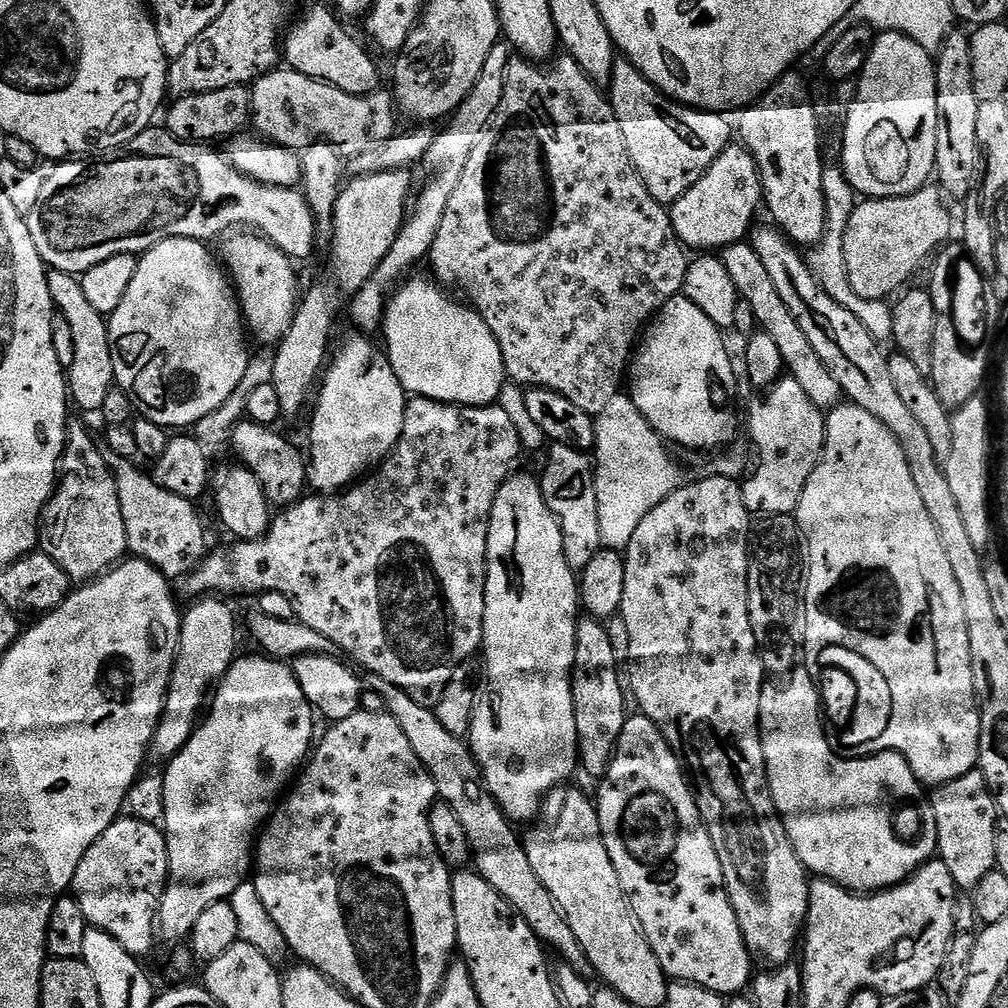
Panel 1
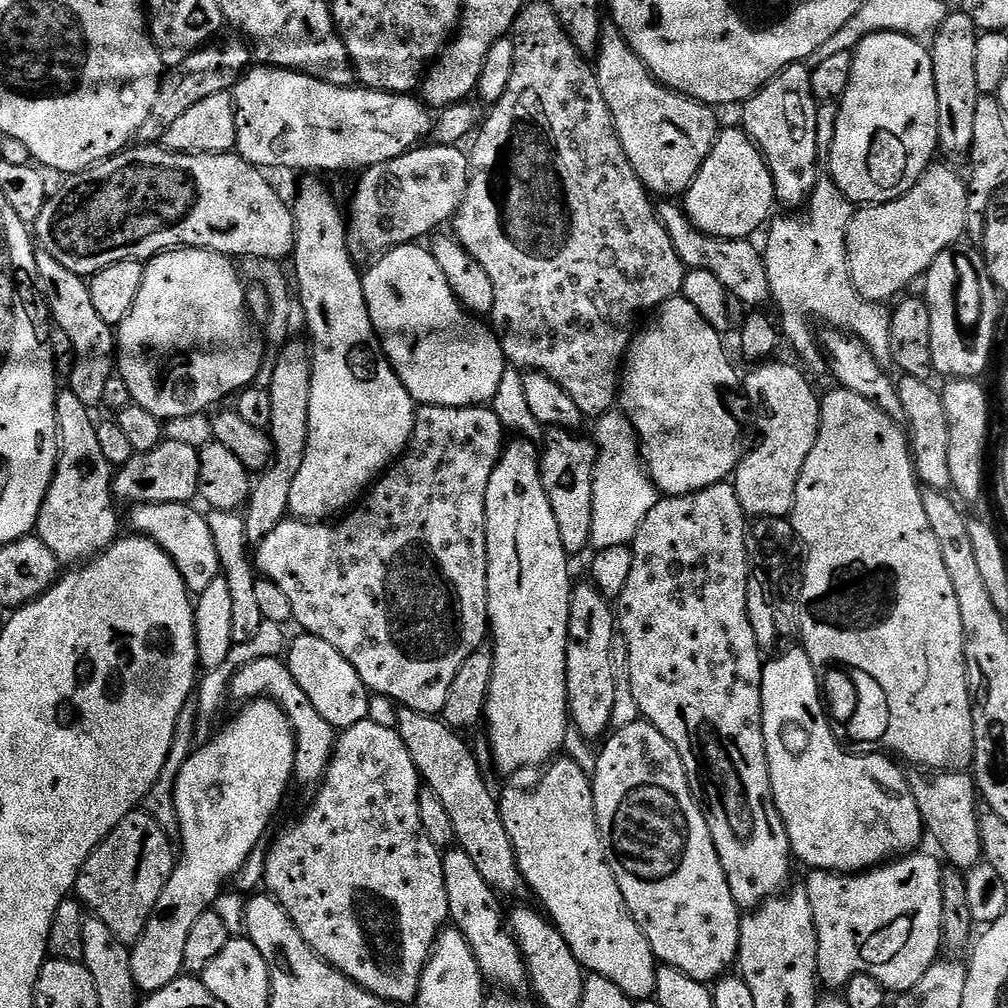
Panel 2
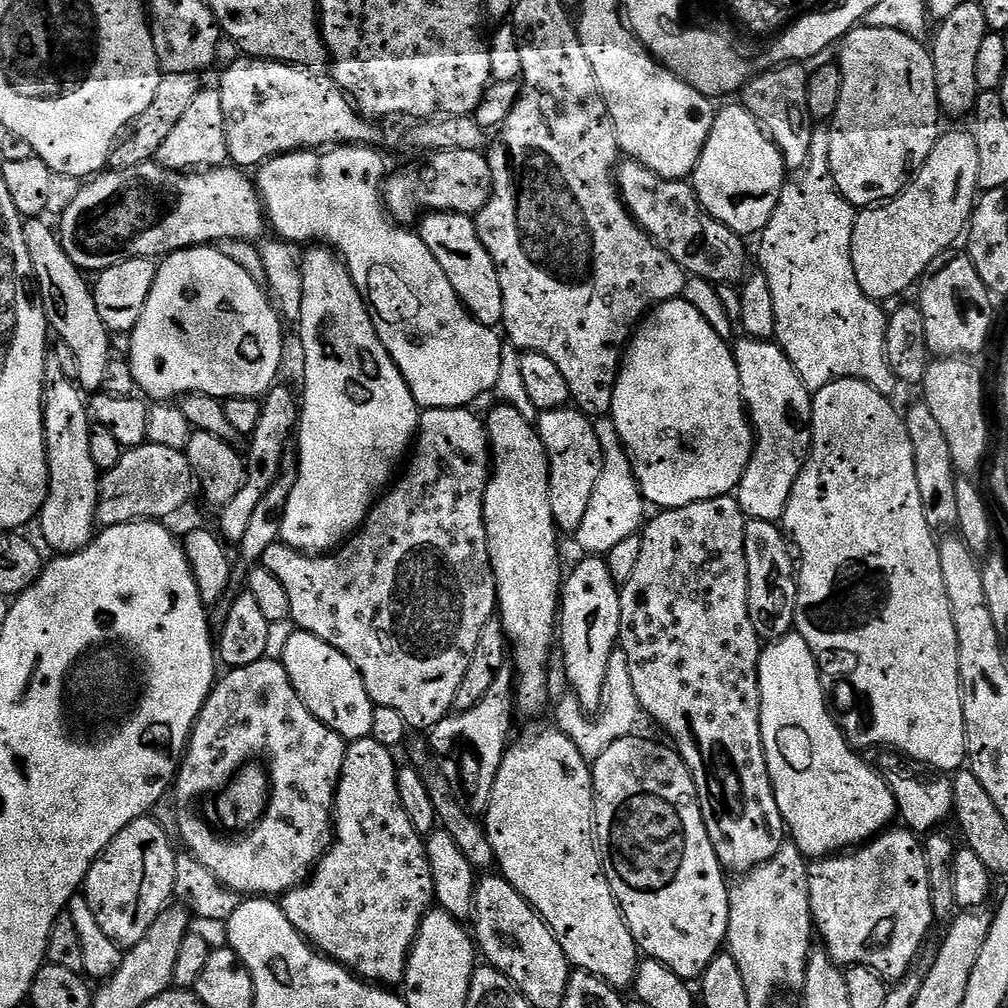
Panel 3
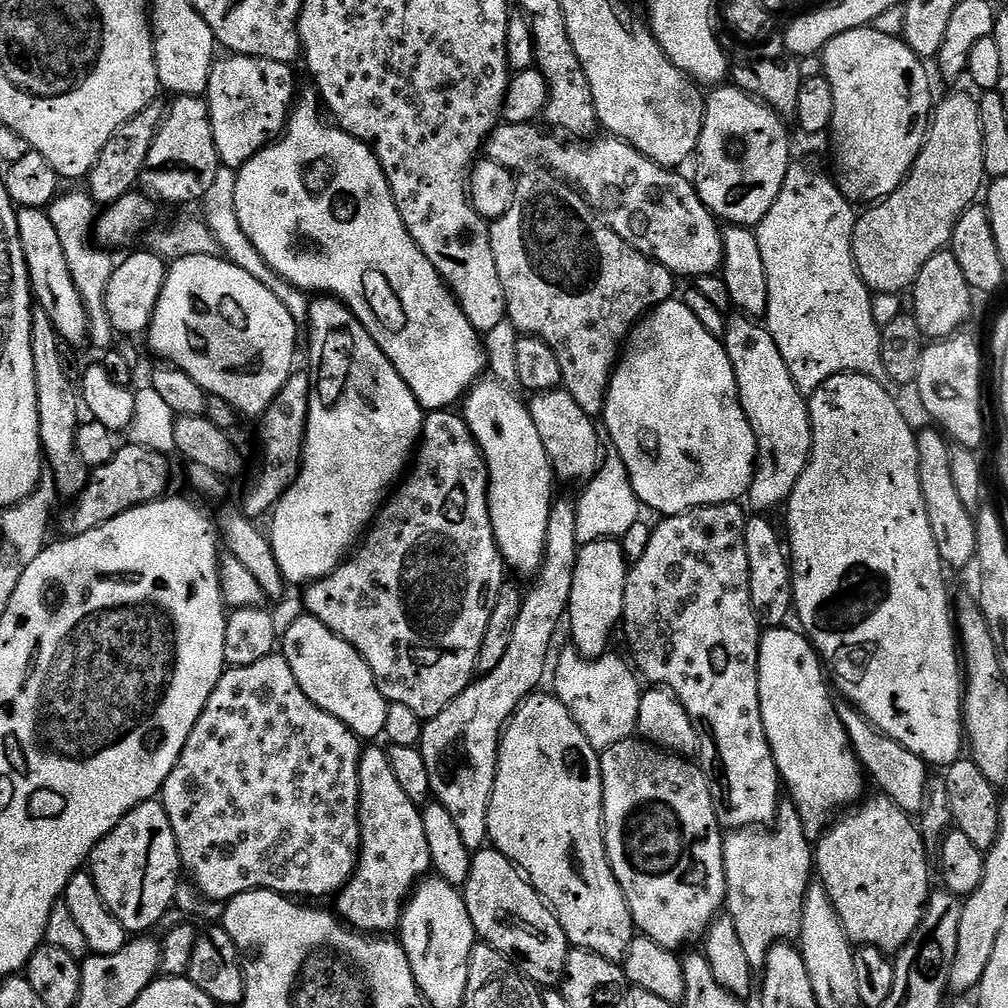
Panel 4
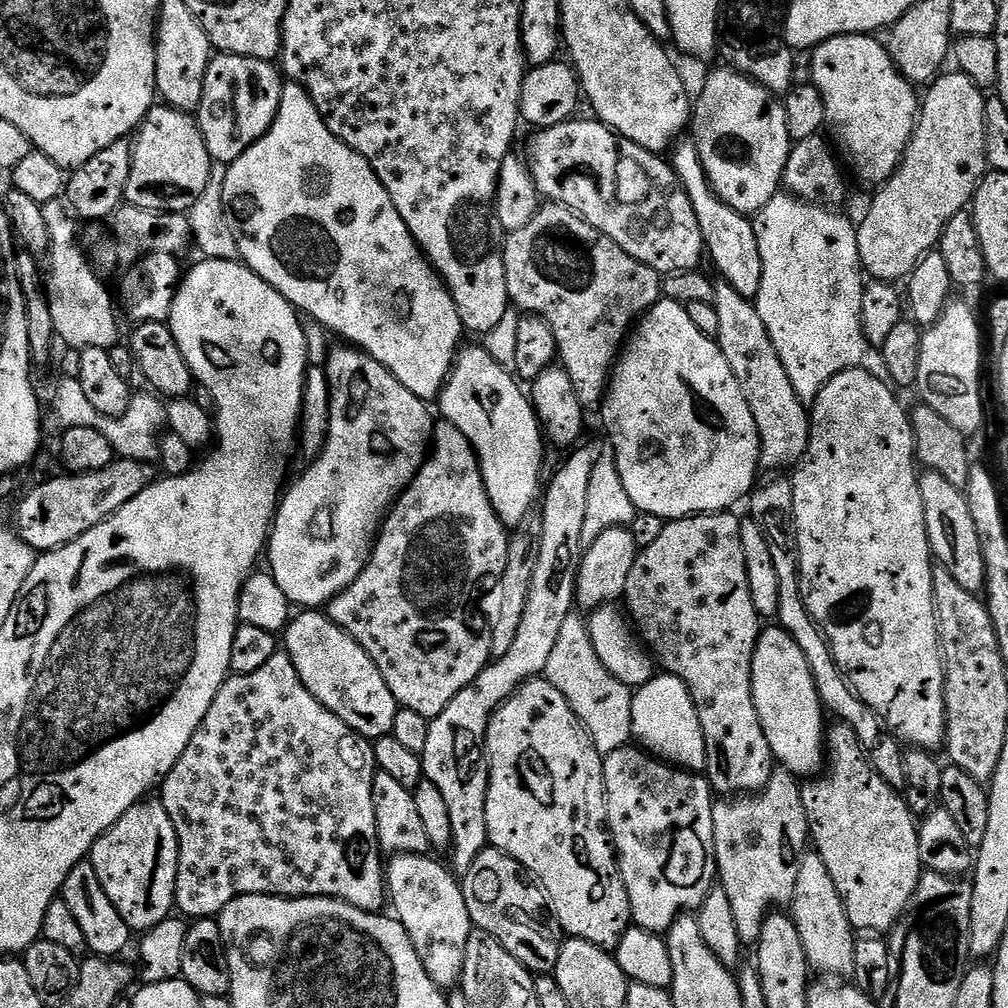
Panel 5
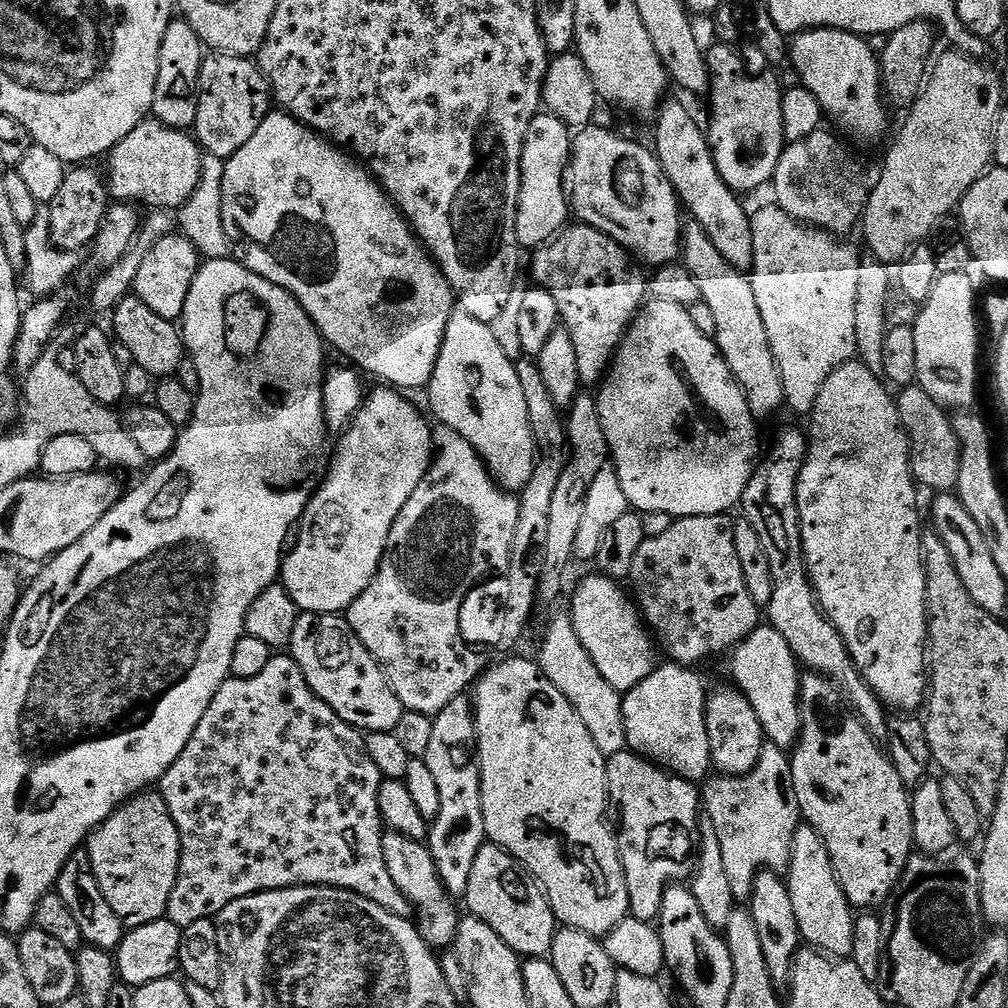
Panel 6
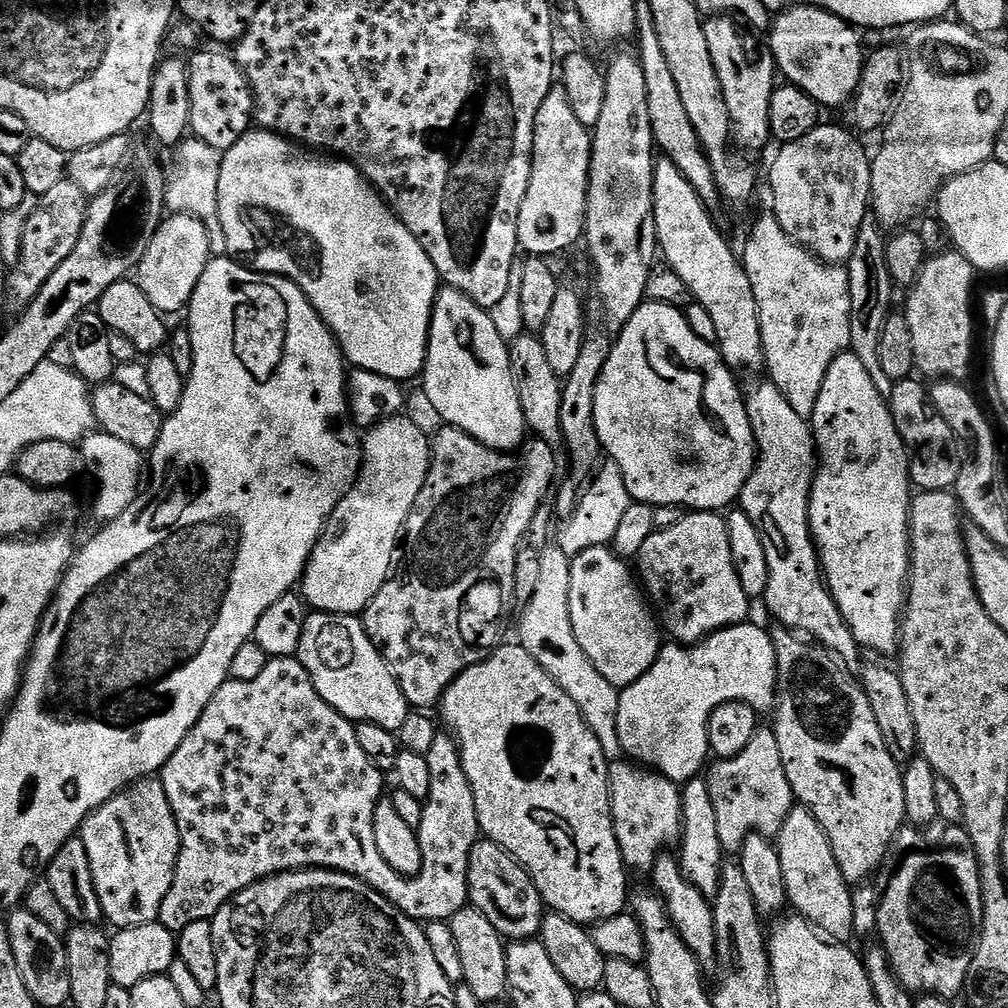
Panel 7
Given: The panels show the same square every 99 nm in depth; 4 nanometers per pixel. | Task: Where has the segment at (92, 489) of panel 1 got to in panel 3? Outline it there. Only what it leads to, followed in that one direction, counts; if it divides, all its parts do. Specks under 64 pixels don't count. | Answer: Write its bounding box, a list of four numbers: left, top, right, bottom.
[38,358,100,554]

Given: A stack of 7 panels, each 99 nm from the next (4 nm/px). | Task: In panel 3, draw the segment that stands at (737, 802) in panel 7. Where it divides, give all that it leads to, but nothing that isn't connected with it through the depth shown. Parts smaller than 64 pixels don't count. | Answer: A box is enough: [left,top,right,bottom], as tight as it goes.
[727,842,814,1006]

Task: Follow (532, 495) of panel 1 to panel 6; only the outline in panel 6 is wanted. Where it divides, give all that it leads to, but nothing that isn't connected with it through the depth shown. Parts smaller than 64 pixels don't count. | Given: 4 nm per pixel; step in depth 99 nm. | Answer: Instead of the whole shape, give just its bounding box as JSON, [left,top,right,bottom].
[426,310,536,494]

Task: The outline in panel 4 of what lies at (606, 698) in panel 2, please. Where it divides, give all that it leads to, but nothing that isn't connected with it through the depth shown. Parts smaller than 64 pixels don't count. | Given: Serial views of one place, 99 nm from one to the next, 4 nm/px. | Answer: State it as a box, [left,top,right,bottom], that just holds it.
[566,539,630,658]

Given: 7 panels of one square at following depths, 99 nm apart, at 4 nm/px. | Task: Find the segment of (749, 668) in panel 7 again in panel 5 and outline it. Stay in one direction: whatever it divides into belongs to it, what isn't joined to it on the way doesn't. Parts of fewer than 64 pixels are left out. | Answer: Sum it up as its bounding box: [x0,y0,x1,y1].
[632,626,826,778]

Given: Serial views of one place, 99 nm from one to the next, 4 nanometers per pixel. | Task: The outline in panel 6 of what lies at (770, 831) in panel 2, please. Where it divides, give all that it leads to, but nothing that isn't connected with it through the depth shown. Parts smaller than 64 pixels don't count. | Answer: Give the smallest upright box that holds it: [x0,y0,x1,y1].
[630,514,766,776]

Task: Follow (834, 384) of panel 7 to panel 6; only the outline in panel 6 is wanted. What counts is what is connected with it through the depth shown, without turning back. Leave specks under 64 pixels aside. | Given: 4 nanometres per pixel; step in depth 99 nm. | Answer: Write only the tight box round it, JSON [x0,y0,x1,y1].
[796,358,928,714]

